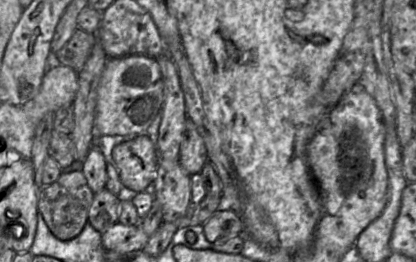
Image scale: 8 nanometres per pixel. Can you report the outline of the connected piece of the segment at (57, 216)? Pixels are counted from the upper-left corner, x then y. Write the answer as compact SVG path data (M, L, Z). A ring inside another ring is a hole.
M77 162L71 169L61 173L58 179L39 190L38 212L42 215L52 234L60 240L71 240L78 236L88 222L88 213L93 202L93 191Z

